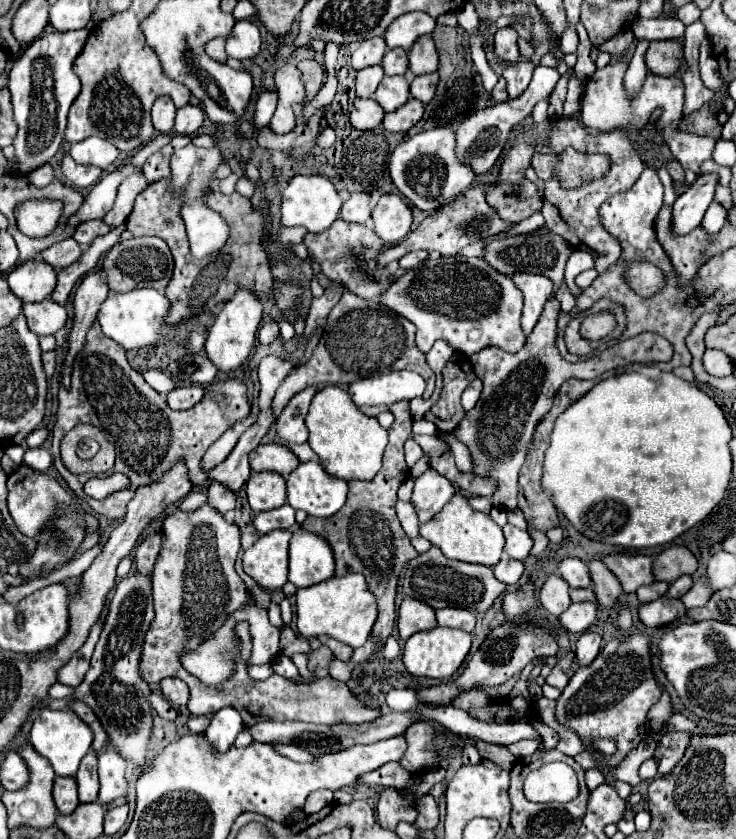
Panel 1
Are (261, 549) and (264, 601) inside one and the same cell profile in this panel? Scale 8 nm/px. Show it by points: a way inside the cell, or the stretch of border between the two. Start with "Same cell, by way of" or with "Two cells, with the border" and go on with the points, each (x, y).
Two cells, with the border (243, 550), (242, 562), (244, 572), (246, 572), (248, 576), (252, 577), (256, 581), (256, 584), (258, 584), (258, 586), (269, 592)

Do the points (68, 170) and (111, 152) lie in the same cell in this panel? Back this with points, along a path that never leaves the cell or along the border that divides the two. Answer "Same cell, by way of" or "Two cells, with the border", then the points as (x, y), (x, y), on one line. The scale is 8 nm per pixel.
Two cells, with the border (69, 152), (70, 156), (72, 156), (72, 158), (78, 164), (97, 166), (98, 168), (101, 168), (104, 172)

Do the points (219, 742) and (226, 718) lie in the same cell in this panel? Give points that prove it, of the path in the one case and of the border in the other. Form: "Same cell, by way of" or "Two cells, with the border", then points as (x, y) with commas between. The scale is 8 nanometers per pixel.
Same cell, by way of (223, 731)

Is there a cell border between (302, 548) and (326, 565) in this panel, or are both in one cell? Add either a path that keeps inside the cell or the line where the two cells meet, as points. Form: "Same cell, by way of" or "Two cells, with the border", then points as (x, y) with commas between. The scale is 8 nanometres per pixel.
Same cell, by way of (316, 554)

